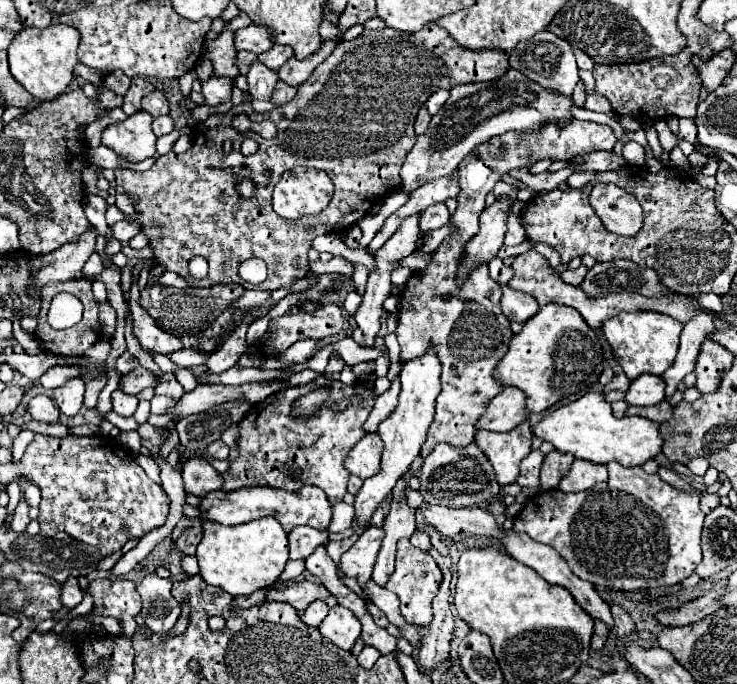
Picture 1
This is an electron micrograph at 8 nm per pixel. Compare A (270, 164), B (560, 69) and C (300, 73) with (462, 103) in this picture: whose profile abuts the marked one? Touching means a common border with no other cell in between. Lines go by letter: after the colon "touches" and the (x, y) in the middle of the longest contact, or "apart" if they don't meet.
A: touches (479, 81)
B: touches (539, 83)
C: apart

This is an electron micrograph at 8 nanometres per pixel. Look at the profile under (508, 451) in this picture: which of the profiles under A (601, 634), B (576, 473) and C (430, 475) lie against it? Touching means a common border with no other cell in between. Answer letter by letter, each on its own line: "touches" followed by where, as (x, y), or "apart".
A: apart
B: apart
C: touches (488, 461)

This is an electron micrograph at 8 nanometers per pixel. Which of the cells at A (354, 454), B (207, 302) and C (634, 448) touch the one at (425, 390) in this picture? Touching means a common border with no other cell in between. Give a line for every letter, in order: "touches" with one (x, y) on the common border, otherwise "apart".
A: touches (380, 456)
B: apart
C: apart

